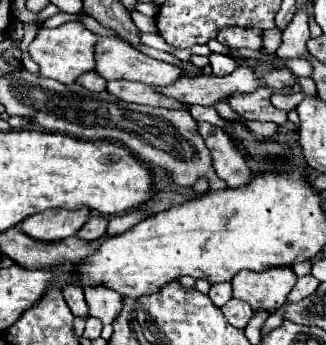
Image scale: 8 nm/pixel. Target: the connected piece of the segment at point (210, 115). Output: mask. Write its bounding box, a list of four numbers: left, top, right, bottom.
[190,107,226,127]

